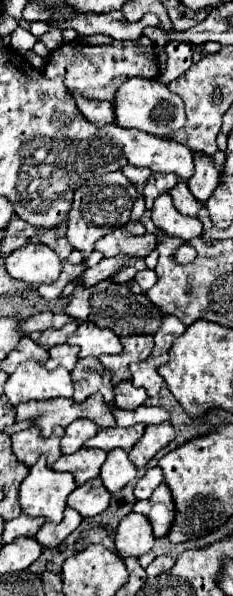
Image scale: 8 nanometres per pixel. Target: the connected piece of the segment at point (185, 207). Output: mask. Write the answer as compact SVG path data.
M177 182L177 186L169 192L173 198L175 208L185 214L185 216L197 216L197 212L201 210L201 202L197 204L197 200L191 196L191 190L187 188L187 182Z

